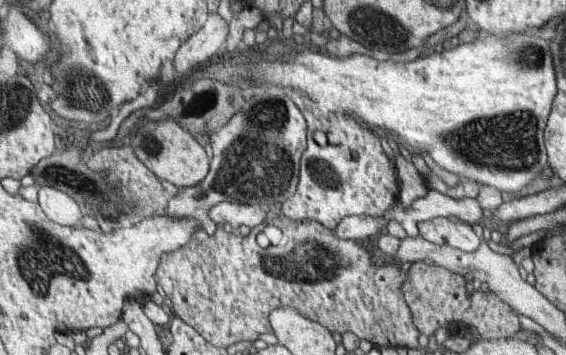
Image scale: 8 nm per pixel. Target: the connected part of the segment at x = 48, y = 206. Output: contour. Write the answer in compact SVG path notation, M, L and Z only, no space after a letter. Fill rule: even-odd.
M50 185L38 188L38 204L44 209L46 216L61 225L81 226L82 217L85 215L72 196Z

